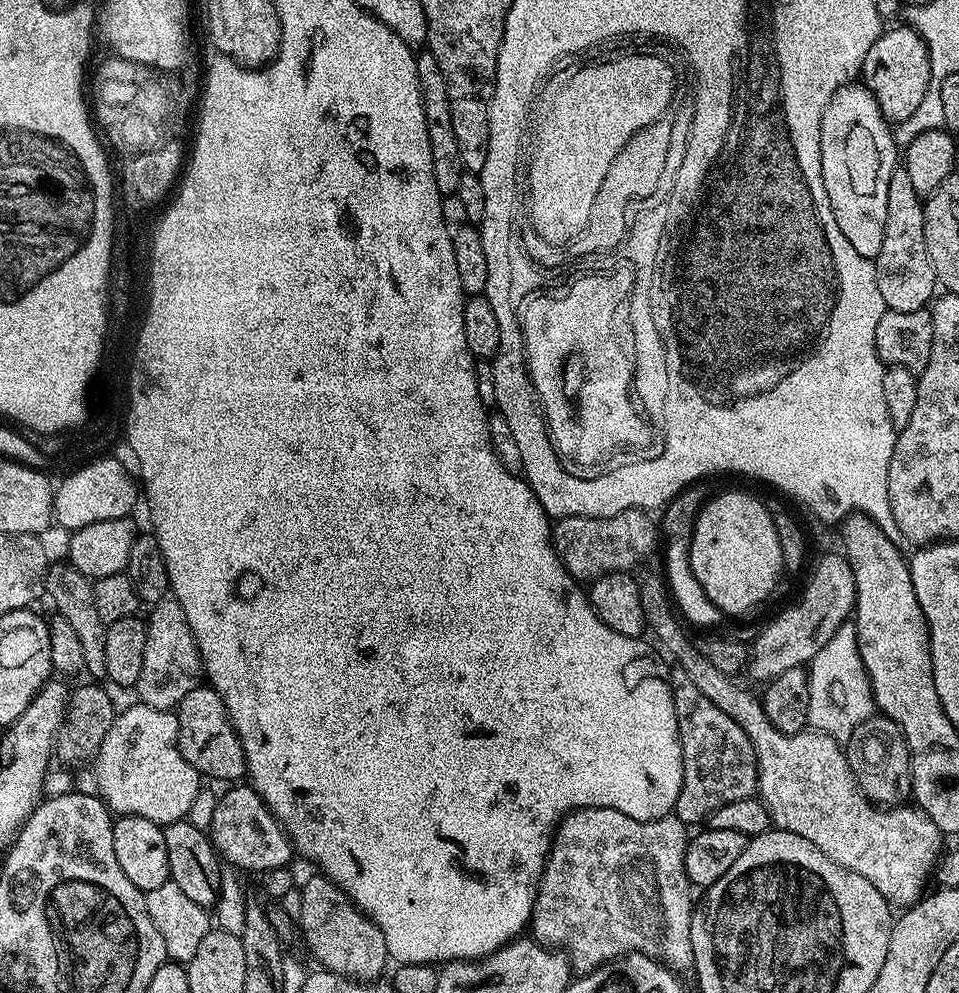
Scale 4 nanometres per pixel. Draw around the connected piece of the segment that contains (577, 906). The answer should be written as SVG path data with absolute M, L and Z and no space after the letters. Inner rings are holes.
M578 808L569 812L560 821L552 837L552 849L548 852L544 872L540 875L540 884L536 888L536 901L532 907L531 935L545 945L562 950L568 958L568 963L572 965L573 973L576 974L592 972L601 964L618 956L627 956L629 952L643 952L651 960L659 960L677 976L687 977L687 972L693 971L694 968L694 950L690 938L690 926L694 911L694 900L692 904L694 886L688 880L684 869L684 849L688 847L689 842L689 837L684 836L684 832L686 832L686 826L675 814L663 816L661 820L635 820L613 808Z

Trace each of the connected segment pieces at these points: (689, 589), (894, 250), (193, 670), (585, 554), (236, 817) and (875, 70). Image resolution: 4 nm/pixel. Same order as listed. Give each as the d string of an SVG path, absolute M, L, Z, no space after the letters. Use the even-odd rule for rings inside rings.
M690 486L686 488L679 496L672 497L663 509L664 528L662 524L662 552L664 548L664 572L666 577L667 591L670 593L671 603L675 611L681 617L685 616L696 628L712 628L722 619L722 613L714 602L702 590L698 578L692 576L692 567L690 566L690 546L692 545L692 531L696 525L696 518L700 514L702 503L706 495L700 489L700 486Z
M897 166L894 174L890 174L890 194L886 198L886 234L882 238L882 250L876 255L874 263L878 294L882 294L887 311L919 312L929 307L938 281L934 266L930 266L930 254L926 254L922 196L914 190L910 174L906 174L903 166Z
M165 598L151 605L149 616L146 616L146 654L142 654L142 674L138 674L138 682L134 689L139 703L149 704L165 710L175 709L190 694L190 690L201 687L204 676L204 664L200 660L200 651L196 645L194 634L186 622L186 614L182 614L182 606L175 598Z
M631 508L622 514L614 514L610 518L586 518L585 516L562 516L555 521L552 530L552 545L556 547L566 571L578 582L591 582L599 576L611 572L628 572L639 560L644 560L658 548L658 528L652 525L647 511Z
M232 786L216 802L210 835L217 853L236 868L263 874L275 868L289 867L294 849L283 824L268 809L263 798L251 786ZM228 859L228 860L227 860Z
M909 26L881 31L870 46L862 65L862 83L874 94L885 120L899 122L916 111L931 82L927 46L915 29Z

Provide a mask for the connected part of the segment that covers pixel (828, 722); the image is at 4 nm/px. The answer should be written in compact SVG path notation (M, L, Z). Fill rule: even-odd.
M845 622L838 626L830 642L826 642L822 650L818 650L807 673L810 690L808 722L815 731L824 732L837 742L844 742L858 725L874 715L872 684L864 673L864 663L856 641L855 623Z

